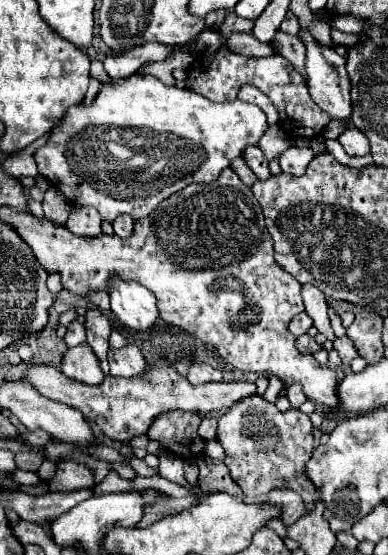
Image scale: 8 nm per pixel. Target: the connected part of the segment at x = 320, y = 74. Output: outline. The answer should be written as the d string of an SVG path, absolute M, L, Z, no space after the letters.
M301 29L297 33L299 39L303 39L305 49L307 49L307 57L305 57L305 69L307 69L307 87L309 93L313 97L313 101L327 111L333 119L349 119L351 115L351 97L349 97L349 75L347 75L347 67L345 67L345 57L339 57L337 51L323 47L307 29Z

